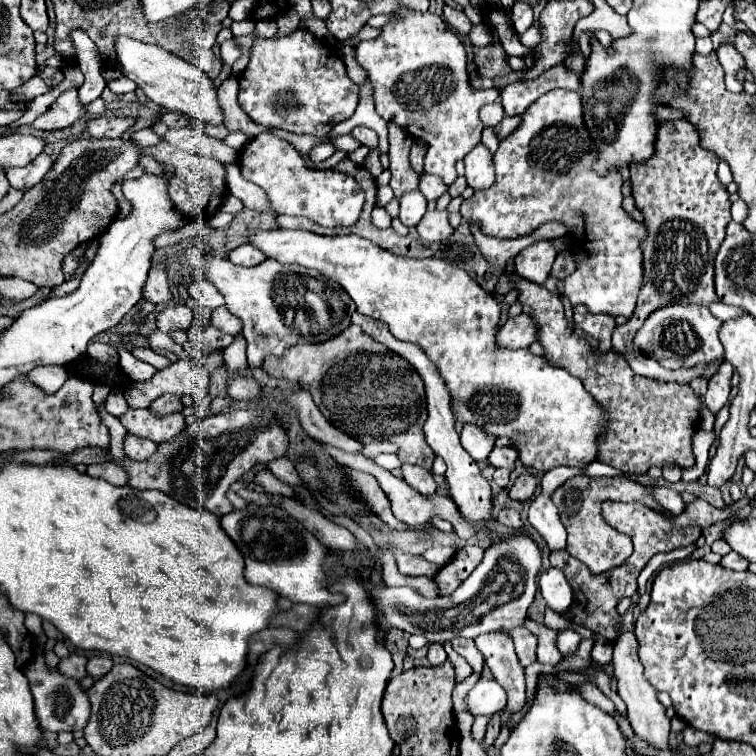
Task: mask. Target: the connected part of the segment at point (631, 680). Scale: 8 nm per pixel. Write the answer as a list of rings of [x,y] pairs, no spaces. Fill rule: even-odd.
[[[623,632],[615,640],[613,646],[613,666],[615,666],[615,678],[617,678],[617,692],[627,704],[627,716],[633,726],[633,732],[649,746],[659,752],[669,750],[669,718],[665,716],[665,706],[657,700],[657,690],[651,688],[651,684],[643,676],[643,664],[637,656],[637,638],[633,632]]]

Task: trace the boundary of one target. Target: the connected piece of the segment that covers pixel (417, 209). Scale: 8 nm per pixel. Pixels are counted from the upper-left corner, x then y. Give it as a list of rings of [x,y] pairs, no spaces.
[[[409,192],[407,196],[403,196],[403,200],[399,200],[401,204],[401,212],[399,212],[399,220],[407,226],[413,228],[419,224],[419,220],[425,214],[427,208],[427,200],[421,192]]]

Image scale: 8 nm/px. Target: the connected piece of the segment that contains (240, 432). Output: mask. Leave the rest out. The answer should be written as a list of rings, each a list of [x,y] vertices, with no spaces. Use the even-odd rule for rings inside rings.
[[[261,402],[253,410],[227,410],[215,416],[207,416],[191,426],[187,426],[179,436],[169,442],[157,444],[151,458],[137,462],[129,460],[119,442],[119,418],[111,416],[105,406],[97,408],[103,424],[109,428],[109,452],[113,462],[119,464],[127,476],[129,486],[135,490],[161,490],[181,504],[205,508],[217,516],[225,516],[233,510],[233,504],[225,498],[225,492],[233,482],[237,482],[245,472],[253,470],[259,462],[271,462],[285,454],[287,434],[279,426],[269,404]]]

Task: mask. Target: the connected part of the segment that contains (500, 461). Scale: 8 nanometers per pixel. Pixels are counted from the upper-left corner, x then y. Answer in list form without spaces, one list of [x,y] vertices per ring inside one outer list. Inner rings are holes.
[[[493,448],[493,452],[489,454],[489,462],[497,468],[507,468],[509,472],[515,470],[515,460],[517,460],[517,452],[513,448]]]

